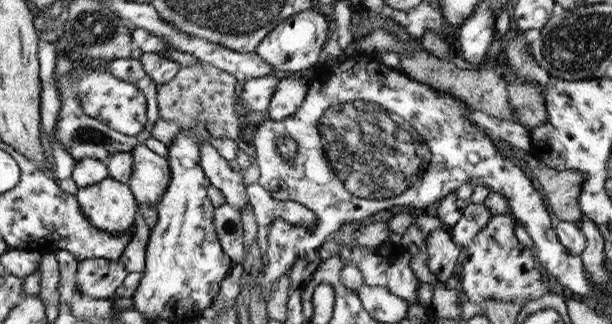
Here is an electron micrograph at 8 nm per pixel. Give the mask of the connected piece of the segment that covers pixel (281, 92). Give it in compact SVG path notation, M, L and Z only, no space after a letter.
M282 78L276 86L276 91L271 97L268 116L272 121L283 121L286 117L296 113L306 97L310 79L302 78Z

